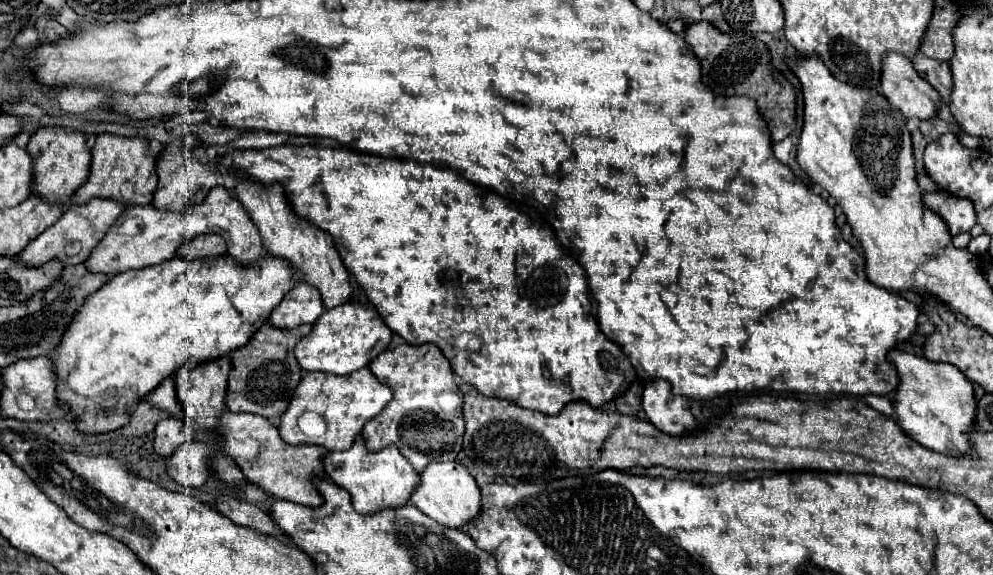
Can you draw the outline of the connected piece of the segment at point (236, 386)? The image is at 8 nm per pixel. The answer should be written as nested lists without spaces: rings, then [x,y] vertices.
[[[264,322],[258,332],[248,340],[246,346],[230,354],[232,370],[228,378],[228,408],[230,412],[248,412],[264,418],[278,418],[288,406],[288,400],[294,394],[294,388],[302,380],[302,370],[294,358],[296,342],[308,334],[308,326],[298,326],[292,330],[274,328],[270,322]]]

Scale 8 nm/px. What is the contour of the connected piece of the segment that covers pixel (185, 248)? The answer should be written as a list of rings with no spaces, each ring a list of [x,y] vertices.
[[[202,234],[190,242],[184,242],[176,256],[186,260],[198,260],[198,258],[218,258],[226,254],[226,242],[218,234]]]

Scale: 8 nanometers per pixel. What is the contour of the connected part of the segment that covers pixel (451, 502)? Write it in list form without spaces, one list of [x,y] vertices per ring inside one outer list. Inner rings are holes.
[[[432,462],[420,476],[422,484],[412,494],[410,502],[438,524],[446,528],[464,528],[470,520],[474,520],[480,514],[482,506],[478,482],[460,462]]]

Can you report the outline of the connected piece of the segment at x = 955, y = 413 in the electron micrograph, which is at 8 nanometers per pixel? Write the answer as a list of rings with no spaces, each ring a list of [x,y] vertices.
[[[898,348],[890,350],[888,360],[896,364],[896,372],[900,374],[900,386],[896,388],[892,404],[898,426],[902,426],[902,430],[912,440],[926,446],[928,450],[948,456],[970,454],[972,448],[966,432],[974,430],[976,416],[976,398],[970,380],[960,370],[956,370],[956,366],[930,362]]]

